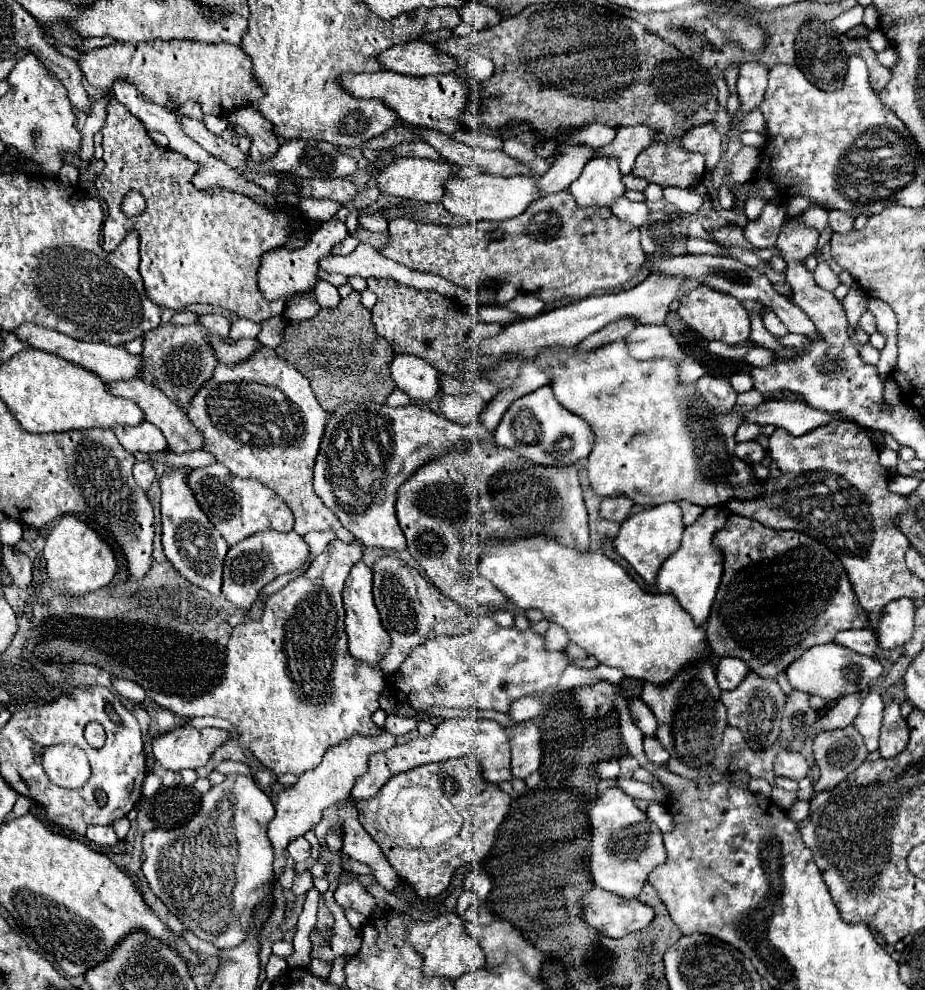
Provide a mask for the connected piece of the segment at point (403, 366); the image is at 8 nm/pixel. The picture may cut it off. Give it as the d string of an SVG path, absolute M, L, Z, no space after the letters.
M394 355L390 371L396 387L406 391L412 399L428 401L438 393L438 371L416 355Z

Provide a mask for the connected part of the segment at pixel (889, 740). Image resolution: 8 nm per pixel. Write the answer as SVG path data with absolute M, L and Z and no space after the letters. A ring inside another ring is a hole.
M888 699L884 703L884 721L880 729L880 753L884 759L896 757L908 745L908 725L906 719L900 715L900 703Z

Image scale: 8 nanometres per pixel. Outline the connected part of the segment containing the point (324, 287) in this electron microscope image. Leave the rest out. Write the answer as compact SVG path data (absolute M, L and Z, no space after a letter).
M318 281L318 285L314 287L314 295L316 295L316 301L322 309L330 309L330 307L336 307L338 301L340 301L340 295L336 291L334 285L326 283L326 281Z

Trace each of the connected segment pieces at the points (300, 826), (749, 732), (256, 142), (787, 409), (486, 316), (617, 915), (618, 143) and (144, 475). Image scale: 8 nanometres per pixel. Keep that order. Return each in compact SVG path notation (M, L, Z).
M382 727L380 737L368 737L368 739L366 737L352 737L350 741L344 741L340 747L336 745L334 749L328 749L322 763L314 771L304 773L296 785L284 789L278 795L276 817L268 825L268 839L270 839L272 849L274 849L274 875L272 875L274 885L278 883L280 875L286 869L286 851L288 851L290 841L294 841L296 837L302 837L306 831L312 831L314 825L318 825L322 821L322 813L326 807L336 805L340 801L346 801L356 777L366 771L368 757L372 753L378 753L378 751L392 747L394 743L396 743L396 739L390 733L386 733L384 727Z
M750 671L734 691L722 691L720 701L728 709L728 725L742 729L742 735L746 737L746 743L752 749L766 749L780 735L780 715L784 705L784 693L778 687L776 679L764 679L754 671Z
M252 105L246 107L234 107L234 111L228 113L228 121L242 127L246 131L246 135L250 137L250 157L252 159L264 159L264 157L272 157L280 143L272 131L272 123Z
M768 399L758 409L746 413L746 421L782 427L792 435L804 435L820 425L828 425L828 423L840 421L840 419L832 413L824 413L824 411L814 409L804 401Z
M476 305L474 307L476 315L480 319L484 319L486 323L500 323L500 325L508 325L512 319L516 319L518 315L516 313L510 313L502 307L486 307L486 305Z
M592 887L582 901L582 917L598 933L620 939L644 929L654 919L654 909L638 899L622 901L604 889Z
M634 125L634 127L622 127L616 133L616 139L602 149L596 149L594 155L612 155L618 157L620 171L628 175L632 171L632 163L638 157L640 151L644 151L648 145L654 143L654 137L658 131L646 127L646 125Z
M136 461L136 465L134 465L134 479L136 479L136 483L146 491L146 489L150 489L150 485L152 485L152 481L154 481L154 469L152 469L152 463L148 463L148 461Z

